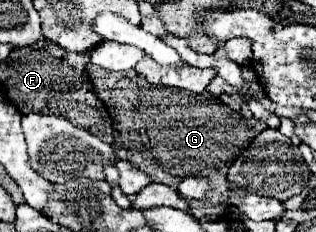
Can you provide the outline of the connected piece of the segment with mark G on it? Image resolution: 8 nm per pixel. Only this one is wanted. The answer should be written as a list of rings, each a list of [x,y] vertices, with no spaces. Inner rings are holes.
[[[92,62],[86,70],[98,98],[112,112],[114,148],[120,160],[132,162],[154,182],[170,184],[172,188],[178,188],[186,176],[206,176],[212,182],[212,204],[228,204],[228,168],[262,128],[266,128],[266,122],[244,118],[214,100],[214,96],[206,96],[206,92],[192,94],[180,88],[152,86],[134,70],[110,72]]]

